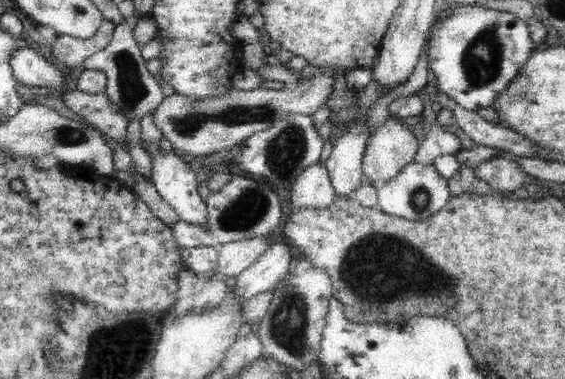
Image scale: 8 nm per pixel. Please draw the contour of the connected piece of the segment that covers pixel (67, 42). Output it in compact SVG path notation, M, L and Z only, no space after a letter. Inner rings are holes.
M103 19L98 33L86 41L80 41L68 35L58 36L50 47L50 55L54 61L68 69L79 69L83 61L98 51L102 51L112 39L115 23Z

